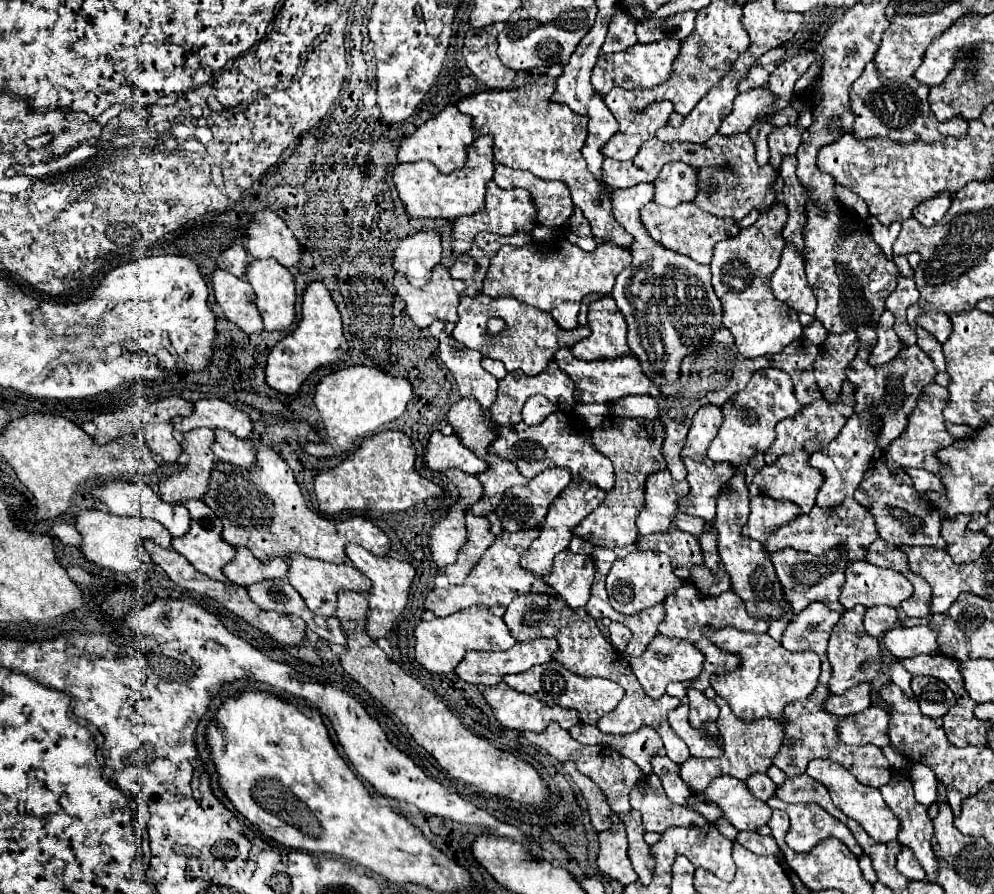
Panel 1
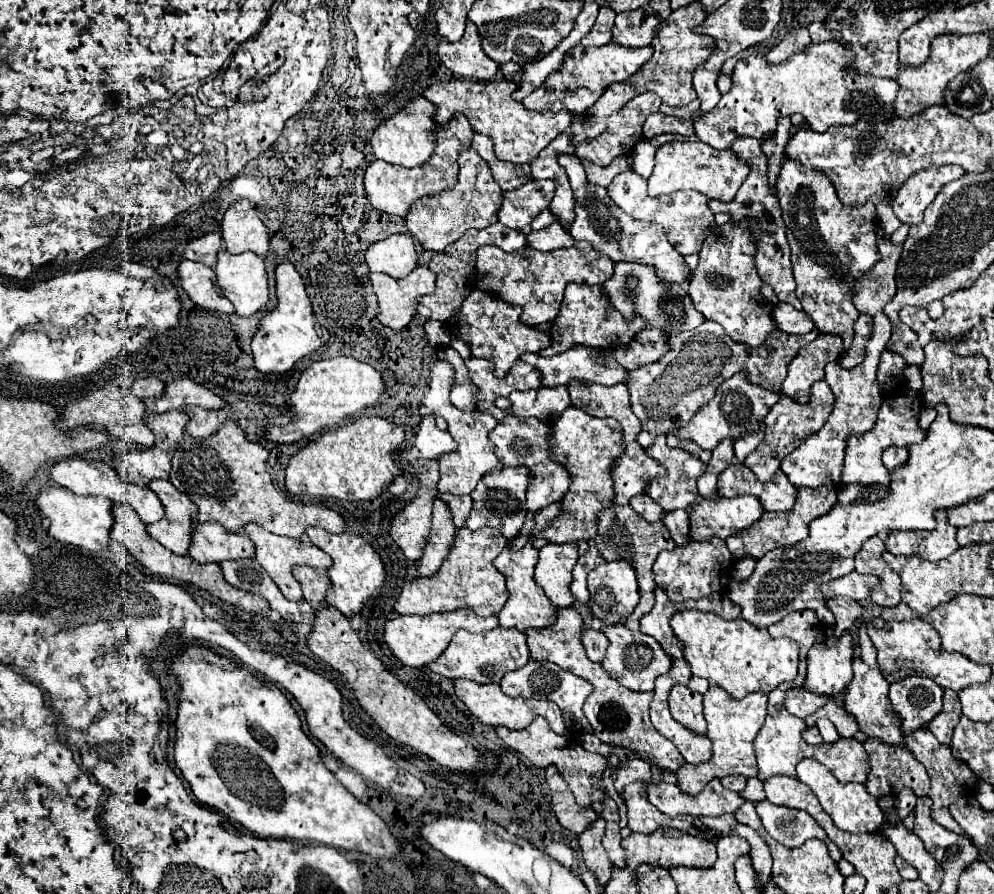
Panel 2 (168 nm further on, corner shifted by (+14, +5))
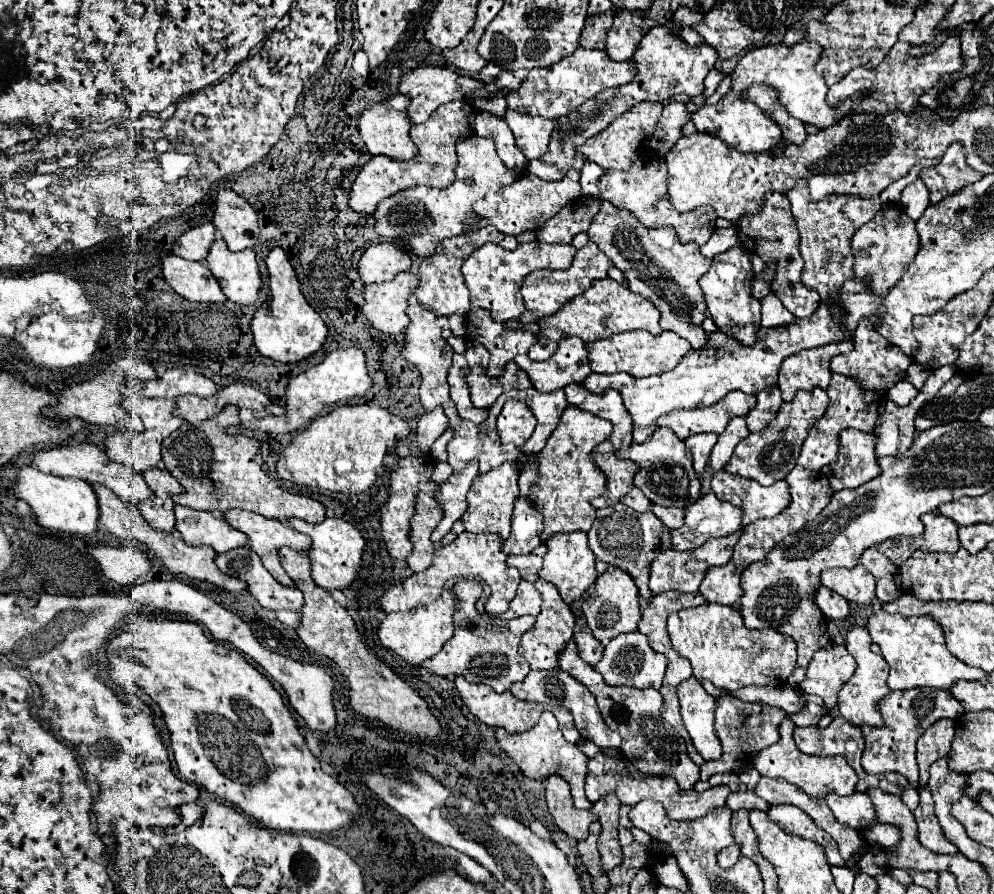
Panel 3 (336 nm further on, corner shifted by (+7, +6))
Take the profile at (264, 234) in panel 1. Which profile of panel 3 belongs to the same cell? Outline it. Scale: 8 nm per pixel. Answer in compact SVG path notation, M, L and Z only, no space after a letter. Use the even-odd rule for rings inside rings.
M219 190L213 224L233 252L259 244L259 218L251 204L233 190Z

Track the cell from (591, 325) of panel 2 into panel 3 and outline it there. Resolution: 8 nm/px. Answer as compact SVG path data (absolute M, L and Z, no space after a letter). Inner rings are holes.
M611 278L593 280L591 288L575 296L569 304L565 304L553 316L543 318L539 326L541 326L539 342L529 350L531 360L547 360L547 356L553 356L553 352L557 350L557 344L565 336L579 336L583 342L597 342L613 334L627 332L627 330L649 330L651 334L661 332L659 310L649 300L645 300L641 294L629 292L627 286L621 286L619 282Z

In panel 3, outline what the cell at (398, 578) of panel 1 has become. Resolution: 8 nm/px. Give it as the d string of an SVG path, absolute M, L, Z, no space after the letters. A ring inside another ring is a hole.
M291 518L289 524L297 530L307 534L313 540L313 546L309 550L309 558L313 564L313 580L317 580L317 584L329 592L333 590L347 590L351 588L351 584L359 578L361 568L363 568L363 554L365 554L365 540L361 536L361 532L341 520L341 518L325 518L325 522L321 524L309 524L305 520L299 518Z

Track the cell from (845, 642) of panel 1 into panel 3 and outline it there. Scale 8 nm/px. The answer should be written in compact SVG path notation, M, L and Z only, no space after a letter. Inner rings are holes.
M829 642L825 648L813 654L807 666L807 676L799 684L805 694L823 698L825 708L831 710L837 704L837 692L853 676L855 660L849 656L845 646Z

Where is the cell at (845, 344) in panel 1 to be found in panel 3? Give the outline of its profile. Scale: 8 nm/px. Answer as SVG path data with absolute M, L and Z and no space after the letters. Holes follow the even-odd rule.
M847 340L837 344L825 344L819 348L801 350L795 356L783 360L779 368L779 388L783 400L789 402L799 390L811 392L813 388L827 388L831 380L831 358L837 354L847 354L853 350L853 344Z

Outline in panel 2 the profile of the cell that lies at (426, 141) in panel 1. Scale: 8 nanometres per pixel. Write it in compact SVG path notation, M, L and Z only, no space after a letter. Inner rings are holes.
M422 95L412 97L404 107L400 107L398 113L384 119L372 133L370 145L376 155L376 159L396 163L402 167L418 167L424 161L430 159L430 153L434 151L434 105L426 101Z

